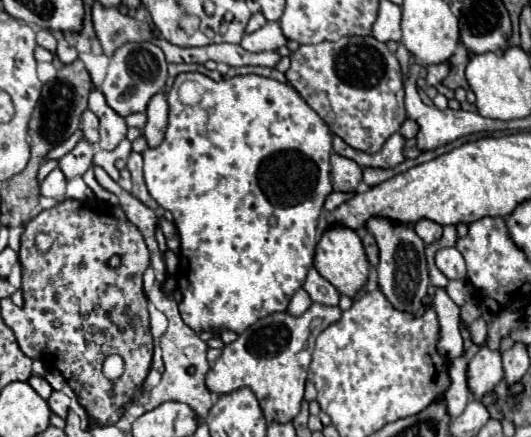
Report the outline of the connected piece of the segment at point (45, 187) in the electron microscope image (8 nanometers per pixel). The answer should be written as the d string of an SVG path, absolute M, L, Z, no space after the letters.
M54 168L40 184L40 194L42 196L52 196L58 198L66 192L66 176L62 174L60 168Z

